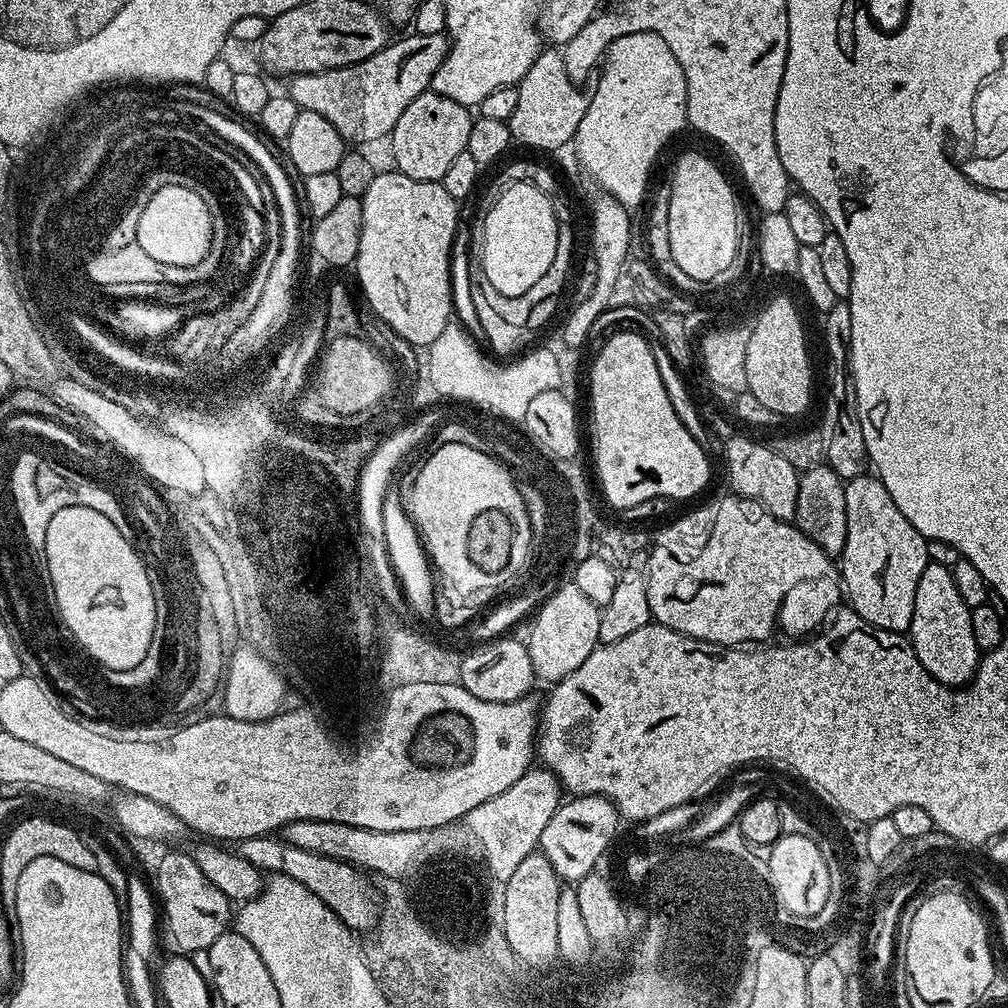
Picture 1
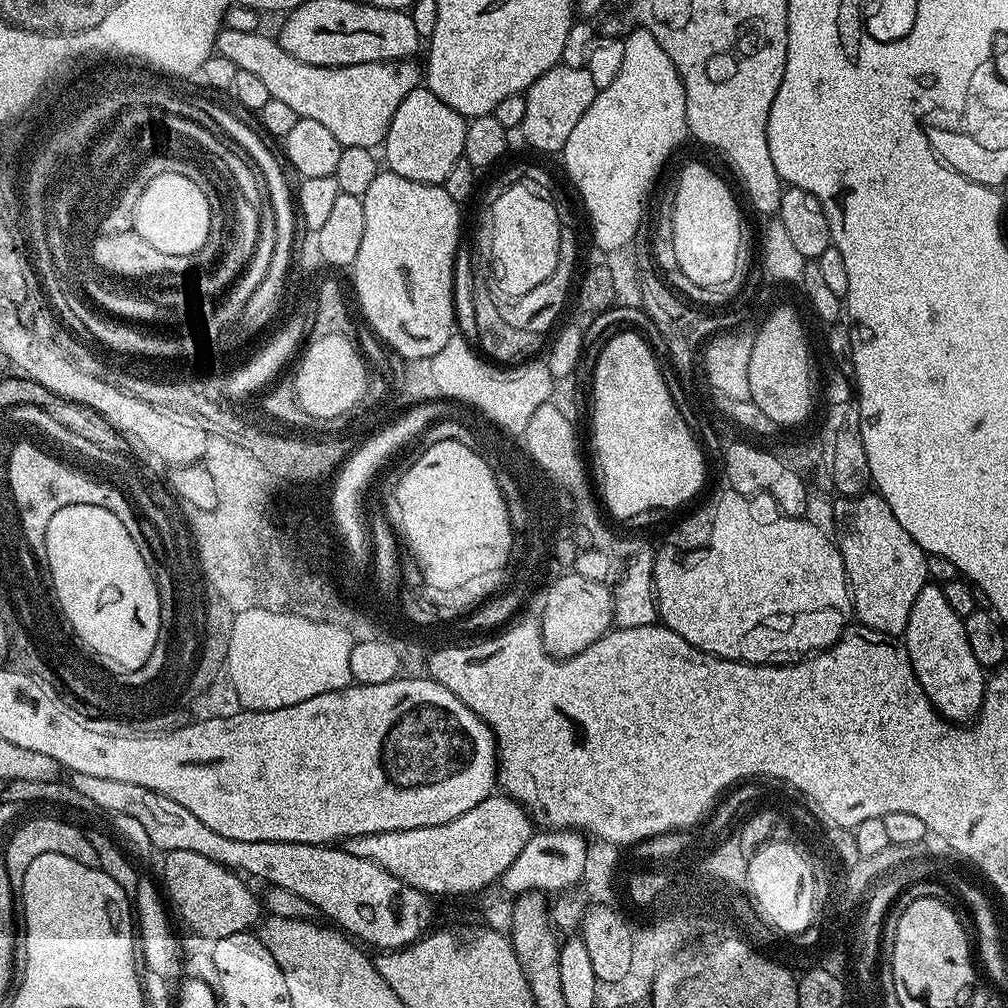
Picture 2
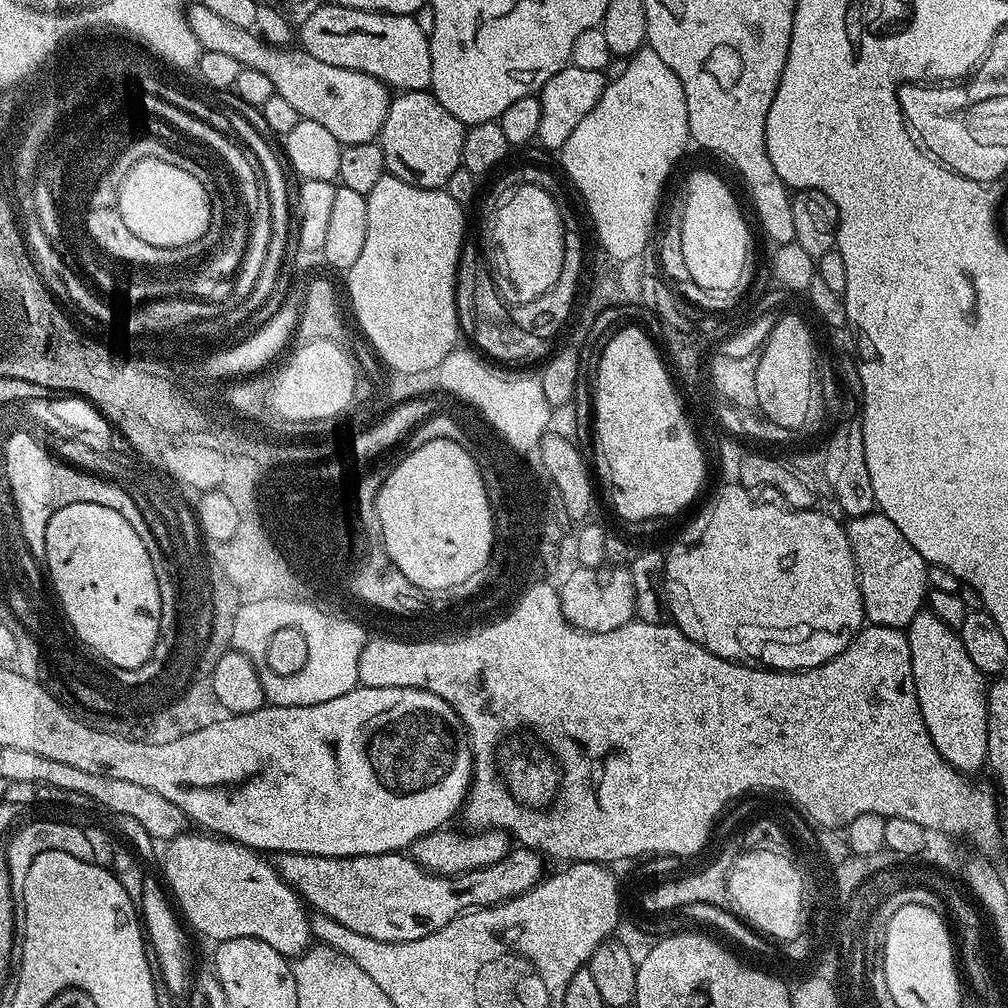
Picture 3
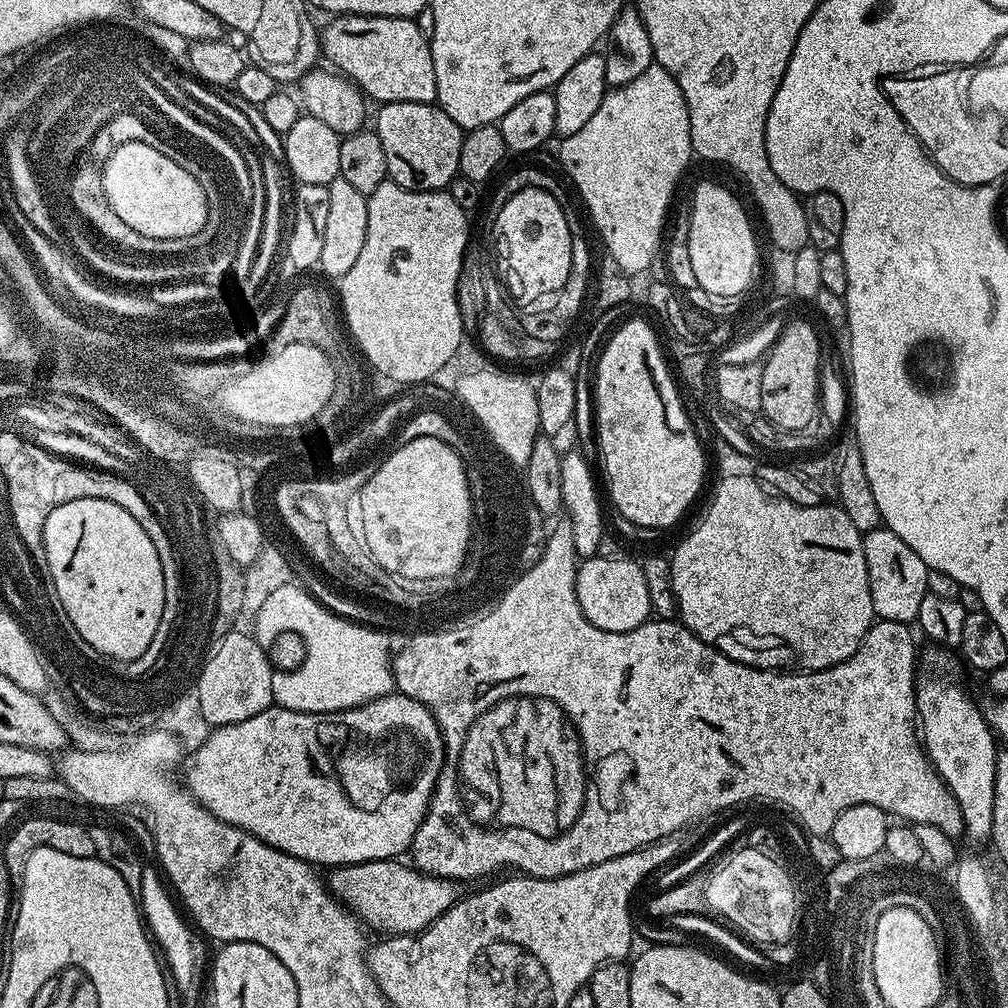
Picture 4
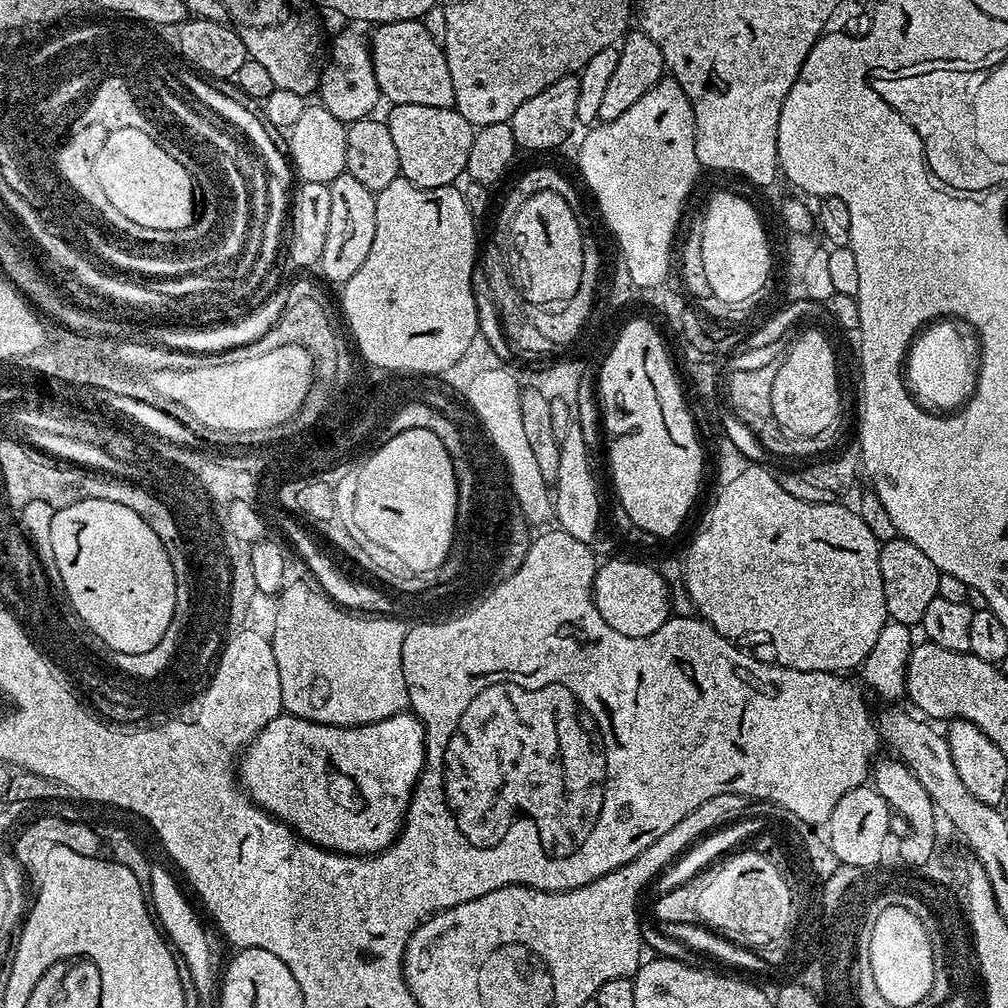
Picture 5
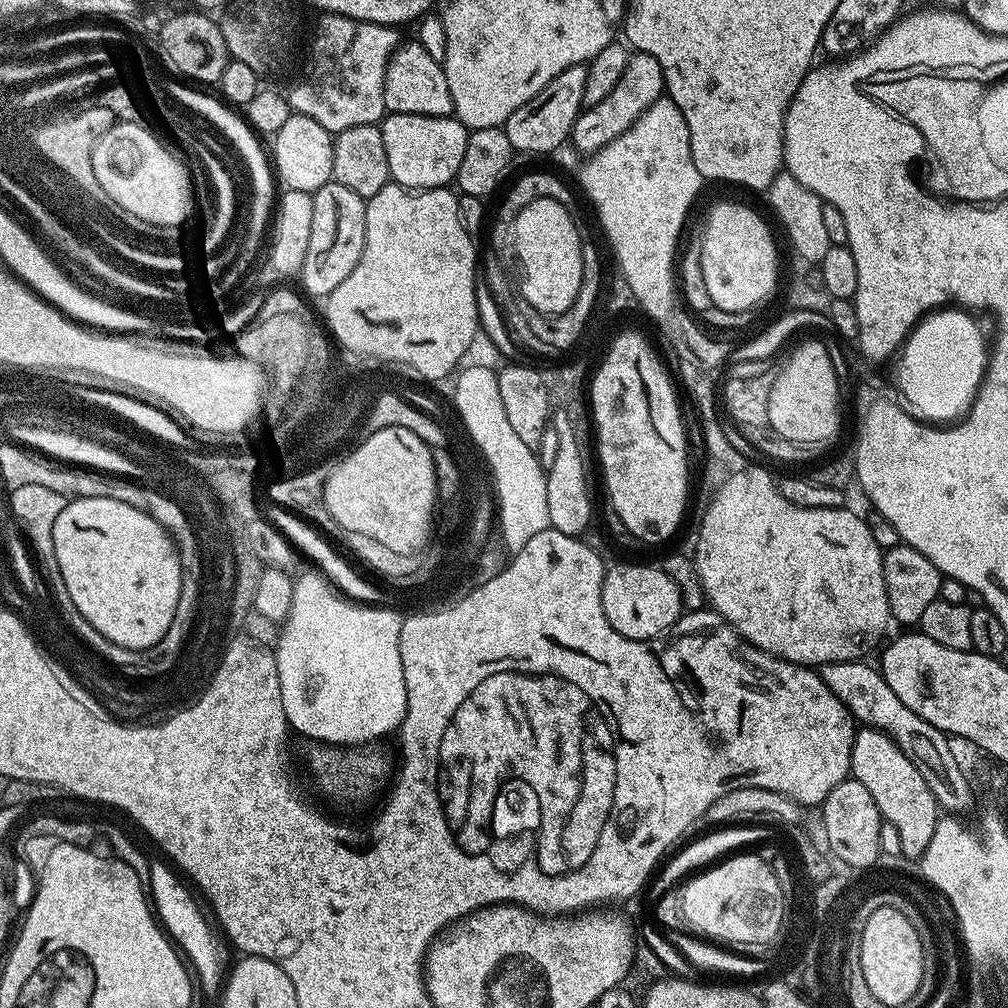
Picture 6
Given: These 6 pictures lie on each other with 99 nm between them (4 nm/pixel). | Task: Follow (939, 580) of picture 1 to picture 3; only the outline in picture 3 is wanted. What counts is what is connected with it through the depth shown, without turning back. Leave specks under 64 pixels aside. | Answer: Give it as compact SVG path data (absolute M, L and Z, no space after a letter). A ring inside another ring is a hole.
M922 610L909 622L906 635L910 642L910 662L914 674L916 697L924 725L939 754L956 771L973 774L987 761L985 673L970 662L957 629L936 615Z

